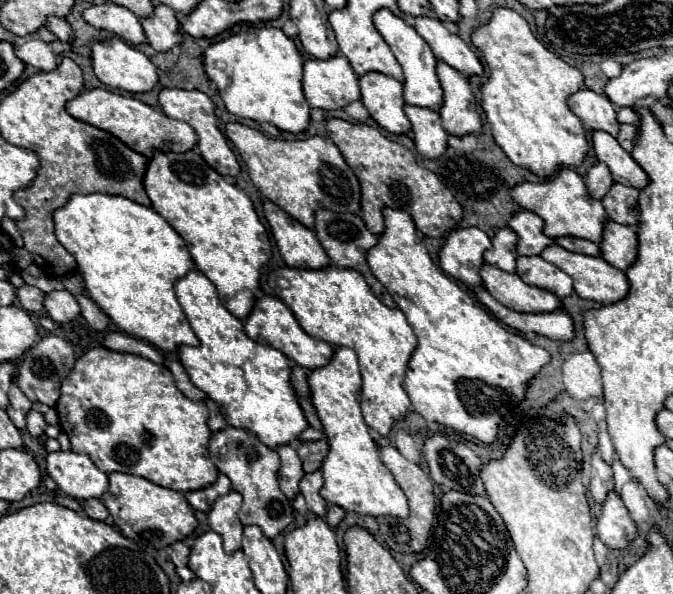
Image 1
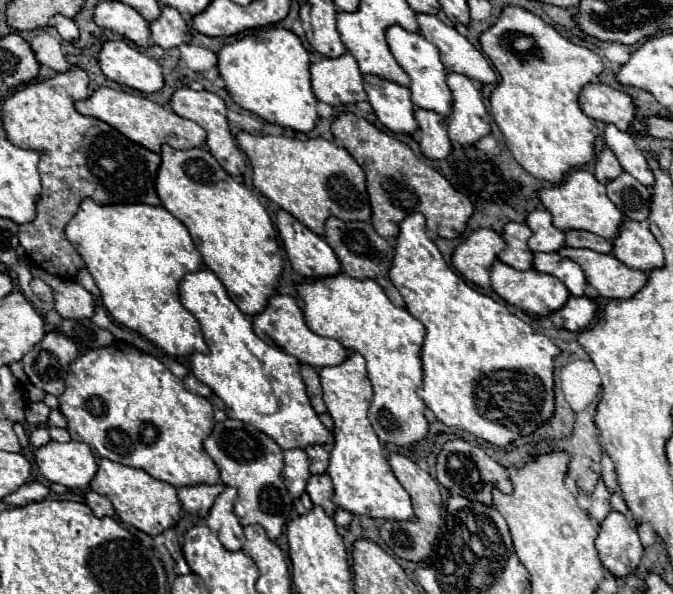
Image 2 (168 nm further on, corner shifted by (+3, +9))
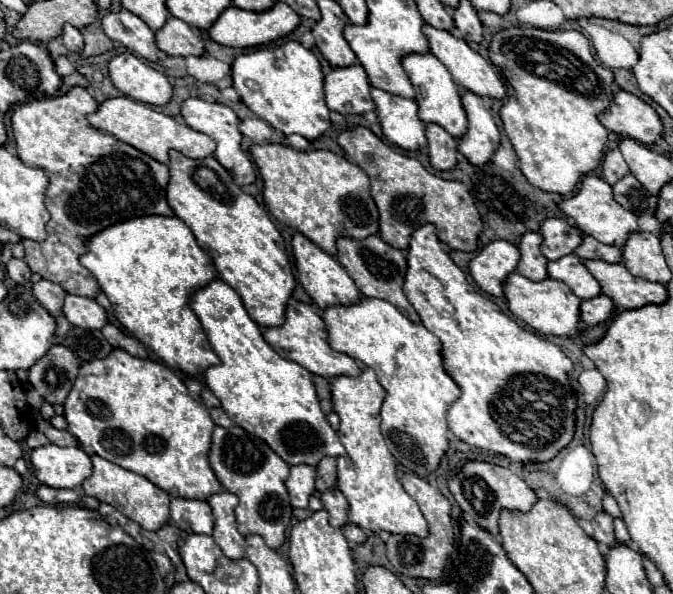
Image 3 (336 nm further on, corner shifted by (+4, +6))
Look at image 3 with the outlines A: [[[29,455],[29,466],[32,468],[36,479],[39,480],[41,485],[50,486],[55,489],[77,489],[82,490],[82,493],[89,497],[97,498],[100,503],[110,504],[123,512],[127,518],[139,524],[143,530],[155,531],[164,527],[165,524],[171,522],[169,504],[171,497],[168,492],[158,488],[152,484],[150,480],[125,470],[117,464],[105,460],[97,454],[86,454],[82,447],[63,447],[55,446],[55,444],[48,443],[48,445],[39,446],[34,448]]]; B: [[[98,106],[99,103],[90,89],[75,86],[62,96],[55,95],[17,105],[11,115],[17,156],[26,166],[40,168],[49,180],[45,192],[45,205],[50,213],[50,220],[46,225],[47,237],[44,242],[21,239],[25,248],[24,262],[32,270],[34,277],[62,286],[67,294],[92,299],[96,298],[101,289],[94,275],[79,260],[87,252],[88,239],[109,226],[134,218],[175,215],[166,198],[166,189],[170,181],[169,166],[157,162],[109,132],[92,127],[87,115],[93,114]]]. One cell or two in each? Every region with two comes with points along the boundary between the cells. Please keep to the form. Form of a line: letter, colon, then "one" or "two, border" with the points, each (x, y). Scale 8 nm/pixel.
A: two, border (90, 455), (91, 473), (81, 483), (81, 489)
B: one

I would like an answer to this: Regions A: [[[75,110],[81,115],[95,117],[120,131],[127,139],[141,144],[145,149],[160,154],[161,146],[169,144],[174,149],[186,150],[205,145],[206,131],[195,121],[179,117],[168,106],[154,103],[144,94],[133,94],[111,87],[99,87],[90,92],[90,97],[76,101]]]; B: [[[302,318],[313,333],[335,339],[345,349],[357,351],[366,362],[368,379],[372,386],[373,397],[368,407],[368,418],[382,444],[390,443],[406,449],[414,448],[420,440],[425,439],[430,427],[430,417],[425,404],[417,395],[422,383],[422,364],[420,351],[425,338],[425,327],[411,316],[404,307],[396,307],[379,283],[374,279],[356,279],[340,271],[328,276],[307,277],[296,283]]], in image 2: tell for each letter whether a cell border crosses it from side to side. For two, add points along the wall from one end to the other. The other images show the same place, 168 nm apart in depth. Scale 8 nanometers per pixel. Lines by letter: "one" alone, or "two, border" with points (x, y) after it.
A: one
B: one

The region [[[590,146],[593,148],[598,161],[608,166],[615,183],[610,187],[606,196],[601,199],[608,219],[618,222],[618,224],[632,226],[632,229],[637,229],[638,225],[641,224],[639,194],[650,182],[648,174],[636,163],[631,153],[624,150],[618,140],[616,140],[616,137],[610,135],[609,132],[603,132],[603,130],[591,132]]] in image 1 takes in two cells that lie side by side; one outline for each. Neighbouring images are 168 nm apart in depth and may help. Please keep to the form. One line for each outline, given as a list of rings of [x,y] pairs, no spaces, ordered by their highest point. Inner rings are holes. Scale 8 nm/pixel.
[[[603,130],[591,132],[590,146],[598,161],[608,166],[614,183],[633,186],[640,191],[648,186],[650,182],[648,174],[609,132]]]
[[[615,183],[601,199],[608,219],[637,229],[640,222],[639,188]]]

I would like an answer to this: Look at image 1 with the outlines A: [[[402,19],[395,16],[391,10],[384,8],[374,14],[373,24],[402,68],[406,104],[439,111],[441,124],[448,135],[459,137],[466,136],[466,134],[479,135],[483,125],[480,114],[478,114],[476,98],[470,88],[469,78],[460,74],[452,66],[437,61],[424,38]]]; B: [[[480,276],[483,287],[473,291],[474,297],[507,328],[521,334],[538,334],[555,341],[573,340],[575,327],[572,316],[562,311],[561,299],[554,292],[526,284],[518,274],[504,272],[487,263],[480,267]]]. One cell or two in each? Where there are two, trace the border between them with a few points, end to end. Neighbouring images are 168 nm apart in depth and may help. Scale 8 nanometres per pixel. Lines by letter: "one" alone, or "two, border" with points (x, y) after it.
A: two, border (437, 61), (435, 70), (442, 91), (442, 103), (439, 111)
B: two, border (482, 288), (501, 303), (516, 311), (535, 313), (560, 309)

